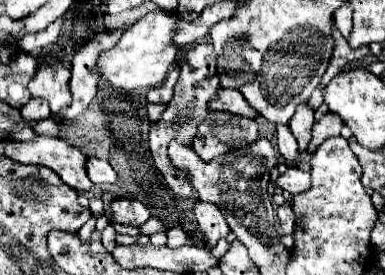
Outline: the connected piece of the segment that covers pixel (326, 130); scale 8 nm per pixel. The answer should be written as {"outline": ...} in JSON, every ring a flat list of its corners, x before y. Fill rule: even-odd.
{"outline":[[328,113,324,115,320,121,316,121,314,125,314,131,312,131,312,141,308,145,306,151,300,151,302,155,310,155,314,151,314,147,318,147,318,143,326,141,328,137,334,137,334,135,340,135,340,129,342,129,342,119,338,119,338,115,334,113]]}

